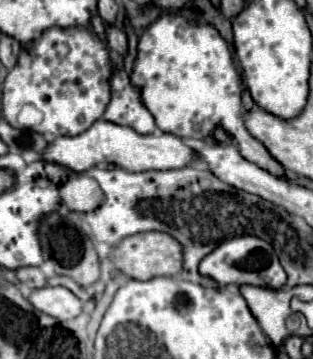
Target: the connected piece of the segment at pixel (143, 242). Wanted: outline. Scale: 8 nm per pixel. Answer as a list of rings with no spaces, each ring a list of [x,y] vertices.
[[[142,232],[124,238],[112,252],[120,274],[136,280],[150,280],[154,276],[176,276],[182,270],[182,246],[176,238],[162,232]]]

